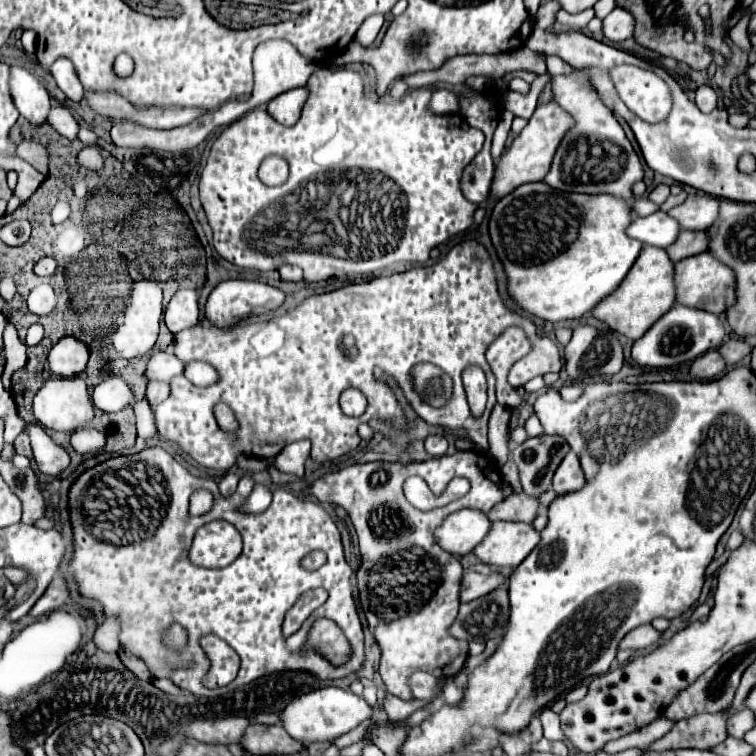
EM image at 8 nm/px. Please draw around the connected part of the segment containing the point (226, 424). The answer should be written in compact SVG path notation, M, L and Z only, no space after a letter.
M224 404L216 406L216 420L218 420L218 424L220 424L224 430L228 430L228 432L232 432L232 430L236 428L236 418L234 418L234 414L230 412L230 408L224 406Z

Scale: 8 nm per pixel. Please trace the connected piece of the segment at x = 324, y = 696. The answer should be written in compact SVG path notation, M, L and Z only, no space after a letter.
M328 686L328 688L312 690L308 694L294 698L294 702L290 702L286 706L286 710L282 710L278 716L280 716L280 726L294 740L300 740L300 742L332 742L334 738L356 728L360 722L364 722L364 718L370 718L372 708L366 704L366 700L362 696L356 696L350 690L340 690L340 688Z

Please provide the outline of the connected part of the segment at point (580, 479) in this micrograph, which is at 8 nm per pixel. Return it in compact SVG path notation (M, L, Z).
M574 452L566 454L566 458L562 460L562 464L558 466L556 474L554 474L554 482L552 488L556 494L568 494L574 490L580 490L586 484L584 472L580 468L580 460Z

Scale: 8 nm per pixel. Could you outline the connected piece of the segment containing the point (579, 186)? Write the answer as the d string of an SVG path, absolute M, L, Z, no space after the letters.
M572 68L570 74L552 76L552 100L574 118L574 126L564 134L556 148L552 168L544 182L556 190L578 194L612 194L630 202L632 186L644 178L640 158L626 138L620 122L610 108L598 98L590 82L590 68Z

